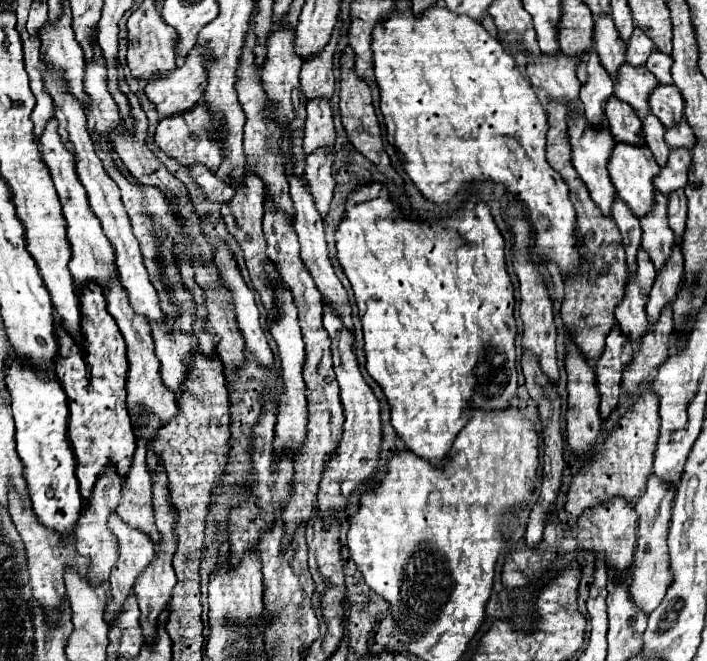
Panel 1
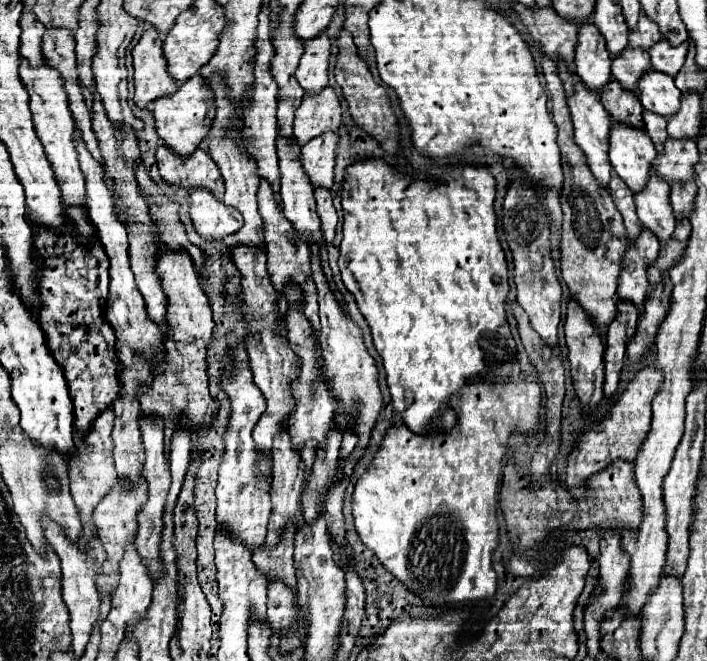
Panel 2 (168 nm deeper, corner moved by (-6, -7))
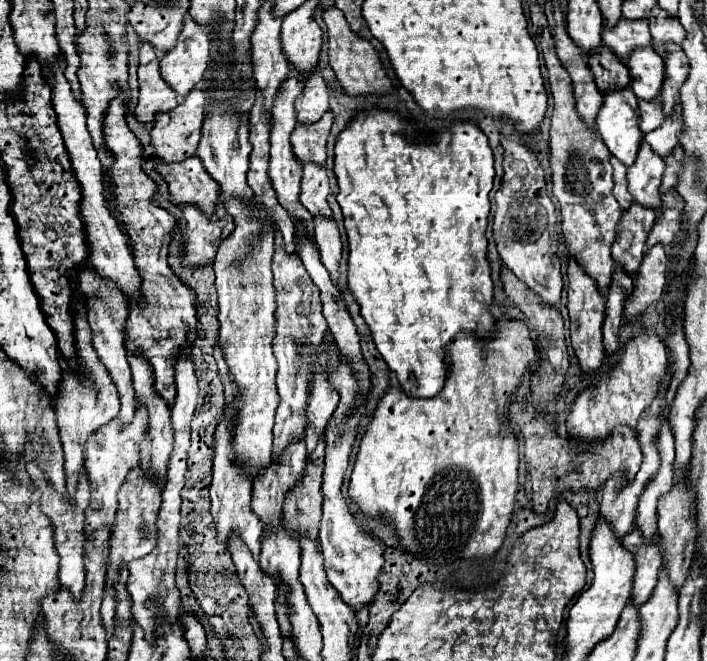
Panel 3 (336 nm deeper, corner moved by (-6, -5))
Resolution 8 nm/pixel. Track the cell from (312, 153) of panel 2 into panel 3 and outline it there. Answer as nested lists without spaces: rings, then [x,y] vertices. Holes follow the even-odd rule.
[[[305,164],[303,166],[303,180],[301,180],[301,204],[315,216],[321,214],[323,218],[333,218],[333,212],[327,204],[329,196],[329,180],[323,166]]]

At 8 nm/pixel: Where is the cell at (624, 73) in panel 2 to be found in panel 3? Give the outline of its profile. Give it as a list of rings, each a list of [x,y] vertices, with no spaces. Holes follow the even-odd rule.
[[[621,18],[611,28],[603,26],[601,36],[603,36],[603,44],[607,44],[621,60],[627,60],[629,54],[633,52],[633,48],[651,44],[651,34],[649,34],[647,20],[629,22],[629,20]]]

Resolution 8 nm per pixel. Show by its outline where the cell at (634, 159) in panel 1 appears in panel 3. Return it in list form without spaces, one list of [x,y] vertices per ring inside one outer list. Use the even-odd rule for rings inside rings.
[[[617,88],[611,92],[603,94],[603,106],[597,114],[595,120],[597,132],[601,134],[603,142],[607,144],[609,152],[619,158],[625,166],[631,166],[637,158],[637,150],[639,150],[639,142],[643,138],[643,132],[639,130],[639,114],[637,114],[637,96],[633,94],[633,90],[627,88]]]

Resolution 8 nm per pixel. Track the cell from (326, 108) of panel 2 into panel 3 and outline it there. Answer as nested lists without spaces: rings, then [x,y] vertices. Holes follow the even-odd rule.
[[[327,112],[319,122],[311,126],[299,124],[295,128],[295,132],[291,134],[291,146],[293,146],[293,154],[297,154],[297,160],[301,164],[305,162],[313,162],[319,166],[325,164],[325,142],[331,124],[333,124],[333,114]]]

